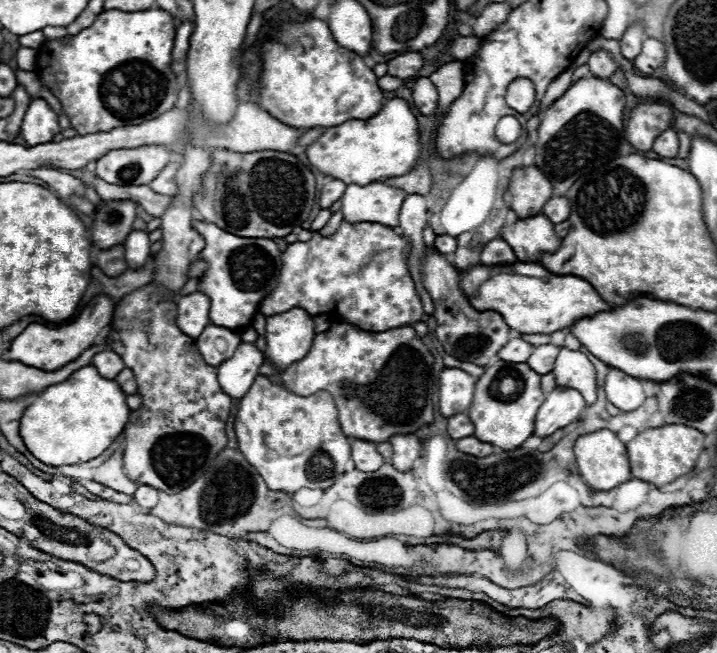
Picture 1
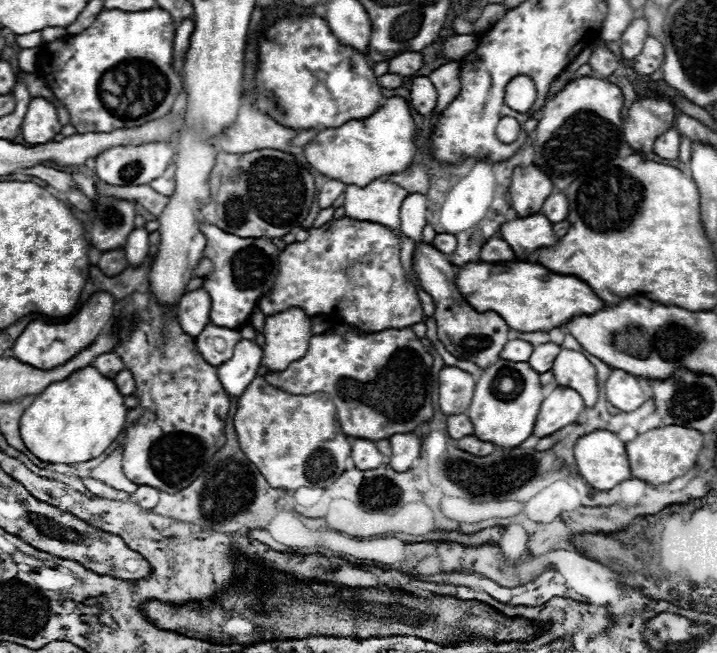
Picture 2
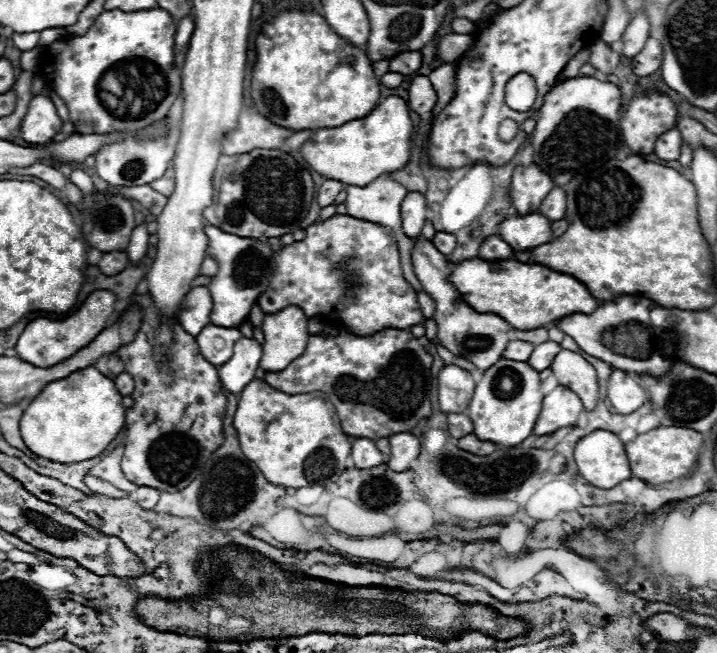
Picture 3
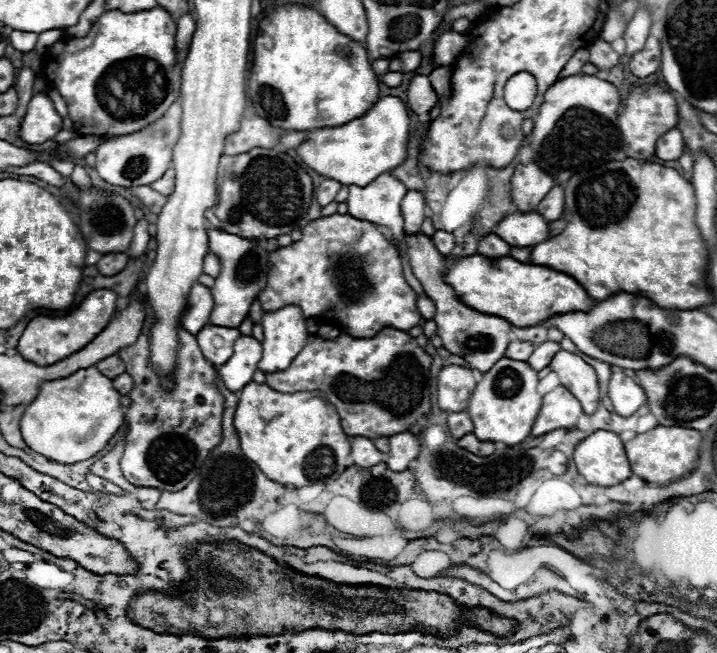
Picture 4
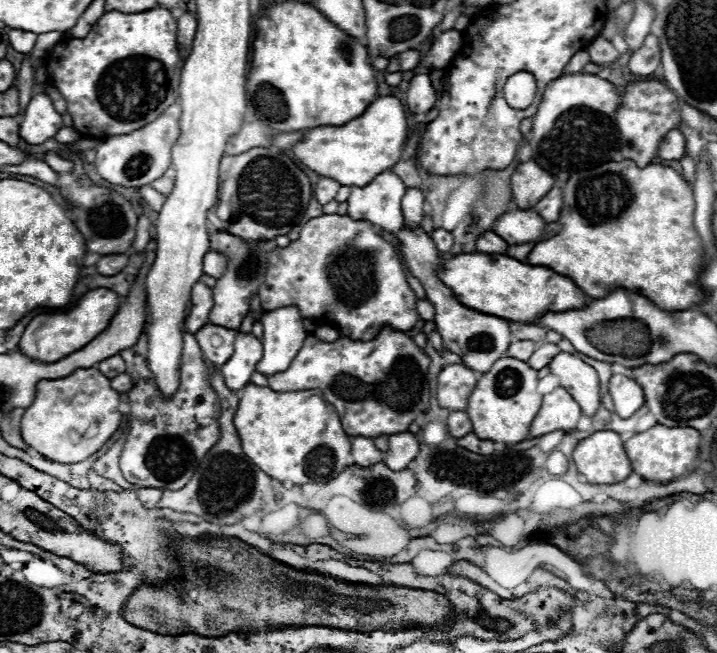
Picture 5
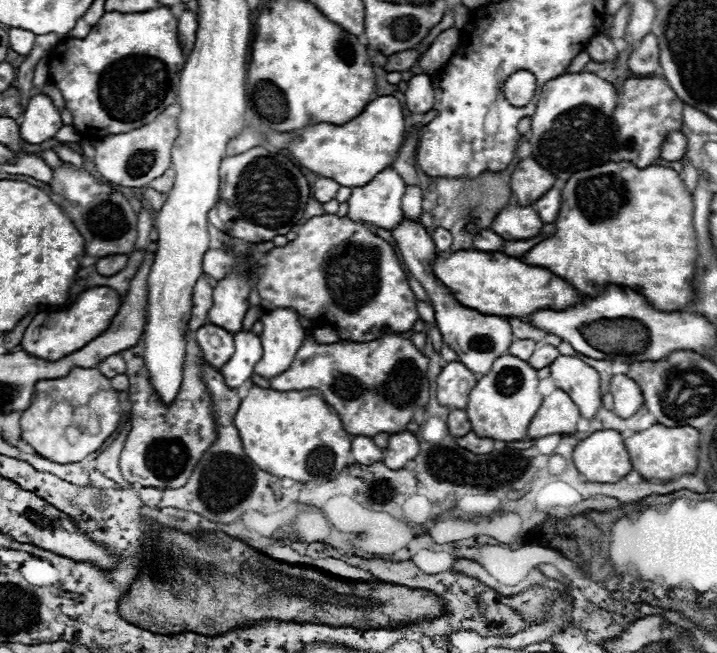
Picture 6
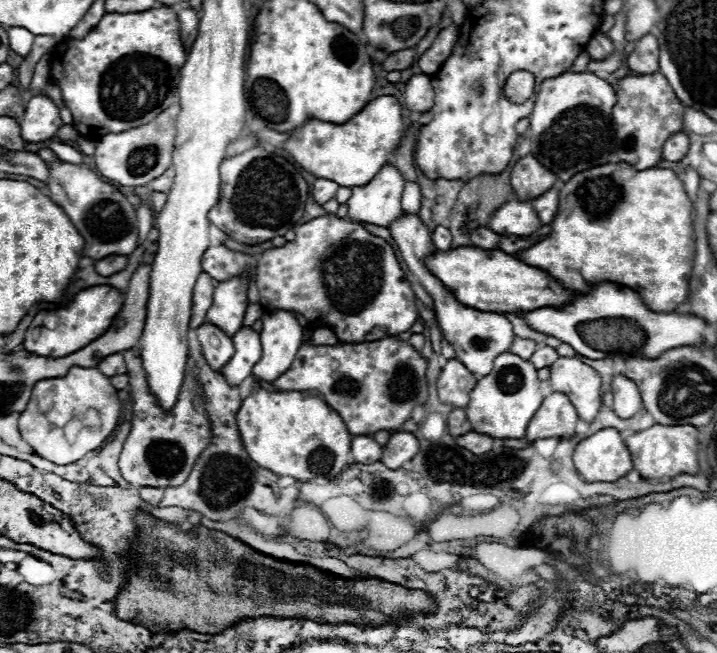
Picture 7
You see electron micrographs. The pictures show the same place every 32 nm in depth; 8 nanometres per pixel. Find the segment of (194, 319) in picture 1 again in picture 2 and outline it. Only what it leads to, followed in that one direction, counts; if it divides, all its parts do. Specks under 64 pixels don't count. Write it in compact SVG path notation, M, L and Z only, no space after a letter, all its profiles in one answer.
M196 288L178 302L178 322L182 330L190 336L198 336L210 322L212 300L204 288Z

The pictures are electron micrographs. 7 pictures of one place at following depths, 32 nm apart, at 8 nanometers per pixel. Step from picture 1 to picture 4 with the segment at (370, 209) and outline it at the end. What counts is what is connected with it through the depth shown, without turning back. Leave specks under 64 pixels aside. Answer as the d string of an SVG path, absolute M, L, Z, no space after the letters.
M384 172L380 174L376 180L372 180L368 186L360 188L360 186L350 186L350 196L346 200L348 204L348 214L356 220L368 220L376 226L384 226L386 230L390 230L390 234L400 242L400 254L402 254L402 266L404 266L404 278L406 282L414 288L414 292L418 296L424 294L422 290L422 284L414 278L412 270L410 270L410 264L408 264L408 258L406 258L406 252L404 252L404 240L402 240L402 232L404 232L404 218L402 218L402 212L400 212L400 202L404 198L404 194L408 192L408 188L398 180L394 178L390 172Z

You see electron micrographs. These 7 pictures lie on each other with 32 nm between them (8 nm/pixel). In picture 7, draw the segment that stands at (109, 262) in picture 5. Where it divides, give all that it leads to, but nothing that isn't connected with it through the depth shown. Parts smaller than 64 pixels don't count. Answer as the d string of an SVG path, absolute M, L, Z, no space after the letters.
M106 256L102 260L96 260L96 272L102 276L112 276L126 268L128 258L126 256Z

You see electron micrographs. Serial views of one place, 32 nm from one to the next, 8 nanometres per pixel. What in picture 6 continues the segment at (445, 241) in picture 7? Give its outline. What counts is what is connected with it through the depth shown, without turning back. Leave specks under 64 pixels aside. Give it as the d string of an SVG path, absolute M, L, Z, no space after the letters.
M436 228L436 230L432 232L432 240L434 240L438 252L446 252L446 250L450 250L452 236L450 236L450 232L448 232L446 228Z

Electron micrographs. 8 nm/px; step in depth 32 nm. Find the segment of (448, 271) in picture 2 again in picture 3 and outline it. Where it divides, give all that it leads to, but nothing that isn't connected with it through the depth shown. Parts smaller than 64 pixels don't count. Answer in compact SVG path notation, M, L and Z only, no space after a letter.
M420 236L420 238L412 238L412 244L414 244L412 246L414 274L422 282L424 292L430 294L430 298L436 302L434 320L438 324L438 338L440 338L442 346L448 348L454 356L460 356L460 358L472 362L478 370L488 370L490 366L494 366L502 358L502 352L504 352L506 344L510 342L508 332L512 330L512 326L496 314L480 314L480 312L472 310L460 298L456 288L448 282L448 274L452 272L452 264L448 262L448 258L444 254L440 254L436 250L436 246L432 246L430 240Z

